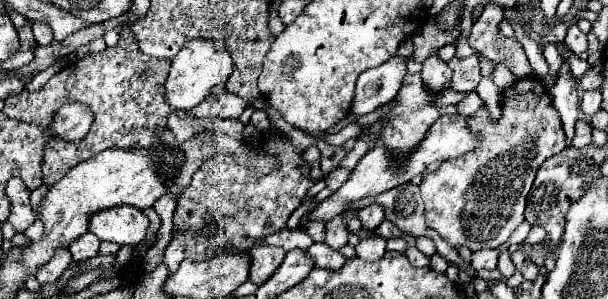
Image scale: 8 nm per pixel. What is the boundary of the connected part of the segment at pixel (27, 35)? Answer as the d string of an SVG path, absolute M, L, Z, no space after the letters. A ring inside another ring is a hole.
M30 22L24 26L24 30L18 30L18 36L20 36L20 50L28 50L34 46L34 36L32 36L32 30L30 30Z

